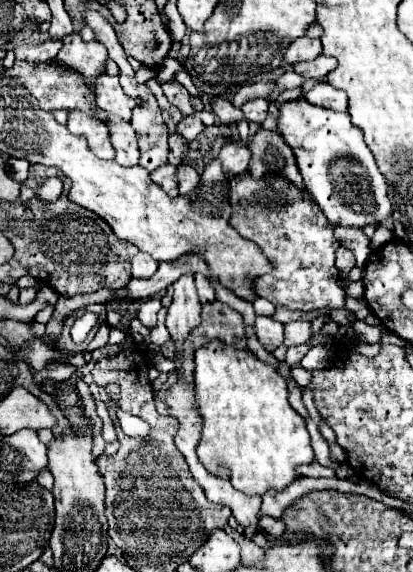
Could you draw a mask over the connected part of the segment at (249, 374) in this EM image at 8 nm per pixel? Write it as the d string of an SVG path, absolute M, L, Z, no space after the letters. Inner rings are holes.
M222 341L206 343L196 351L194 379L196 401L204 419L202 437L198 443L198 457L202 459L208 471L228 467L232 473L230 481L238 491L244 491L246 495L264 495L270 489L282 491L296 479L296 467L314 461L306 421L288 403L284 377L278 375L274 367L262 363L252 351L238 351L236 347L226 345Z

